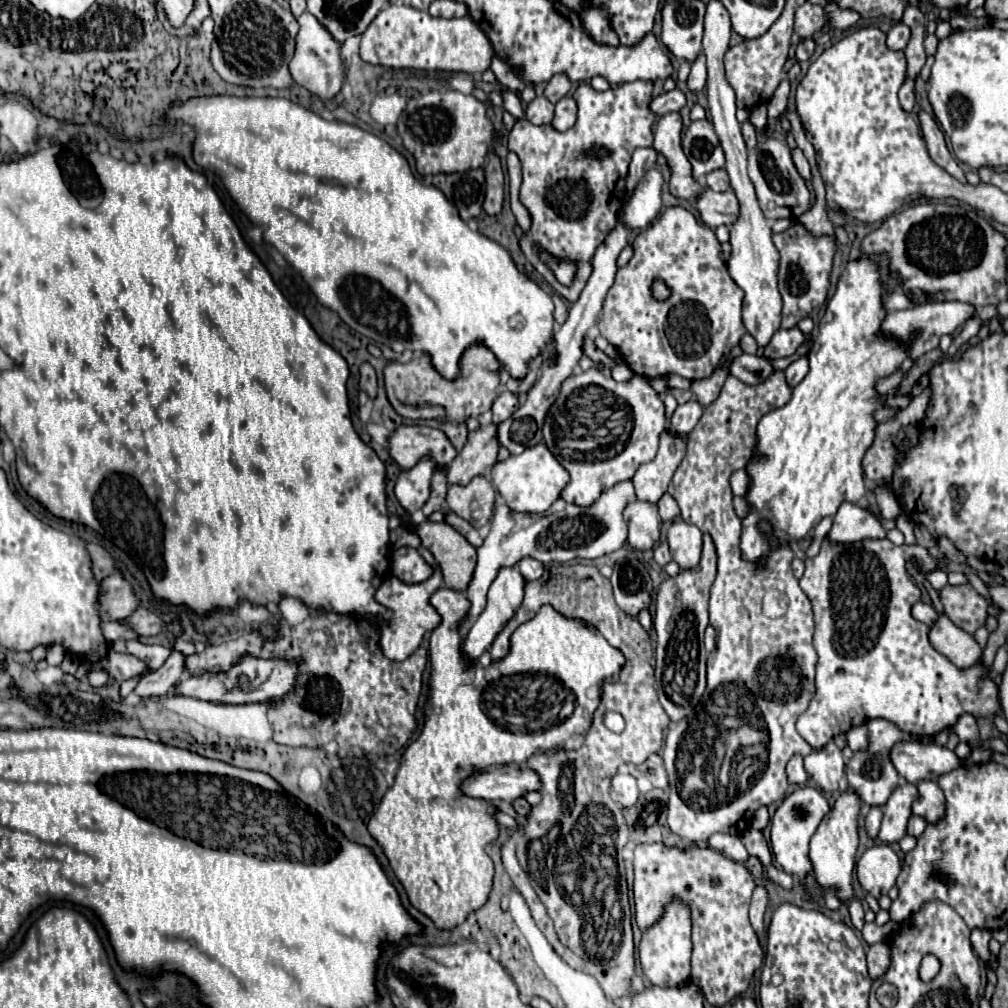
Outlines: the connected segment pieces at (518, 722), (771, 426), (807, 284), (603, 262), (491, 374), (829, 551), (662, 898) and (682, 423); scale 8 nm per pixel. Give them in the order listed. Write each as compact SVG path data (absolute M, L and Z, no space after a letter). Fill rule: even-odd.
M440 587L432 595L432 605L442 615L442 625L430 635L430 691L424 703L424 725L418 739L402 753L394 785L382 797L378 811L368 823L368 831L382 845L410 903L428 915L436 927L454 929L488 901L494 863L486 847L500 835L500 825L496 821L498 807L486 799L474 799L462 793L462 781L490 765L518 765L528 761L534 753L578 749L592 725L602 685L610 679L616 681L626 661L620 649L612 647L596 627L580 619L564 617L552 605L542 605L534 619L522 623L512 633L506 657L482 667L480 661L470 661L462 653L466 635L460 631L460 623L470 607L468 597L462 591ZM476 669L484 671L480 685L474 685Z
M852 259L844 265L808 353L808 375L794 387L792 399L782 409L762 417L756 461L746 469L754 483L746 495L752 511L742 521L744 559L760 561L770 551L768 537L756 527L760 519L772 523L778 539L802 541L822 517L834 515L842 501L858 503L864 497L862 457L878 427L874 413L884 407L876 383L892 375L908 357L908 343L880 331L886 317L884 293L880 269L872 259Z
M794 223L784 233L772 237L778 253L780 253L780 295L784 301L782 309L782 327L796 327L800 319L814 317L818 309L826 303L828 287L830 287L830 269L836 251L834 237L812 237L800 223Z
M622 211L618 213L618 221L614 225L614 229L608 233L608 237L604 239L604 243L596 249L594 257L592 257L592 275L584 287L584 291L580 293L578 301L572 303L570 311L568 311L568 319L564 321L564 325L556 331L554 335L554 355L552 357L546 357L544 363L542 363L542 375L540 379L530 387L530 391L526 393L522 405L506 419L500 423L500 429L498 429L498 437L500 437L500 443L508 449L510 453L518 455L522 453L526 447L532 447L536 445L540 439L542 439L542 423L544 423L544 417L546 417L546 411L548 411L548 405L552 405L552 401L556 401L556 393L560 393L560 385L566 377L570 377L574 373L574 367L578 365L580 357L582 357L582 339L586 335L586 331L598 323L600 319L600 311L602 311L602 305L604 305L604 297L608 293L608 289L612 287L614 283L614 275L616 275L616 257L618 253L628 245L628 229L624 227L624 221L622 221Z
M472 343L460 359L460 371L456 379L444 379L432 365L430 355L422 355L408 363L388 363L384 369L386 383L392 387L394 395L406 405L440 405L446 407L446 413L452 421L462 423L466 417L476 417L488 411L496 399L496 387L500 385L500 361L496 355L482 343Z
M824 537L822 541L822 547L820 547L820 569L806 569L804 575L800 577L800 587L802 591L808 595L810 603L812 603L812 611L814 611L814 623L816 623L816 629L814 629L814 639L812 639L812 645L816 649L816 655L818 655L818 663L816 663L816 693L808 705L808 709L798 717L796 721L796 729L800 733L800 737L810 745L810 747L824 747L838 731L846 733L848 729L856 727L856 725L862 725L870 719L888 719L892 721L894 725L898 725L904 733L910 733L910 735L920 735L920 737L932 737L932 735L938 735L940 731L952 727L960 715L964 713L972 713L974 717L990 717L990 715L996 715L998 709L1000 709L1000 703L998 703L998 687L996 683L990 679L986 667L982 665L982 661L978 661L976 665L968 667L968 669L958 669L954 663L950 663L942 653L938 653L930 641L928 641L928 631L930 627L916 621L912 617L912 605L920 601L920 589L918 585L910 579L908 571L906 571L906 561L904 557L912 557L916 555L918 559L922 561L928 561L930 555L924 547L918 547L918 545L894 545L890 539L866 539L866 553L864 553L864 543L858 541L858 543L846 543L846 545L840 545L840 543L832 543L828 537Z
M640 843L634 849L634 903L636 903L636 923L640 931L650 929L664 913L664 905L672 901L672 897L678 897L690 907L692 915L692 949L691 977L694 985L698 985L706 997L706 1001L714 1007L724 1007L732 999L740 997L754 971L762 965L762 947L758 943L756 933L752 931L752 925L748 921L748 905L754 891L754 879L744 867L744 863L736 863L722 853L716 853L710 847L666 847L664 843Z
M692 399L684 405L678 405L672 419L670 419L670 429L674 433L688 435L694 429L694 425L698 423L698 419L702 417L702 413L704 413L704 407L696 399Z

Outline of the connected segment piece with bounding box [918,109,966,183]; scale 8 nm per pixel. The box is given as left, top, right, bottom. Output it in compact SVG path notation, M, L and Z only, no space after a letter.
M918 111L918 119L920 119L920 129L926 141L926 149L930 153L930 157L942 167L946 169L950 175L954 175L958 181L966 183L964 171L958 167L958 163L954 161L954 157L950 155L946 143L944 143L944 133L940 131L940 127L936 125L936 121L926 113L926 111Z

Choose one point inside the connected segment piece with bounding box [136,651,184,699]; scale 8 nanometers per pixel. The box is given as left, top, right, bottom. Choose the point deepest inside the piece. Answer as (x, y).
(155, 684)

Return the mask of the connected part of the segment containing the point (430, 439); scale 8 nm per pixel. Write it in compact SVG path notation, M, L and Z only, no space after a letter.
M402 425L390 437L390 455L402 469L412 469L420 459L428 457L446 467L456 457L456 449L440 429L426 425Z

